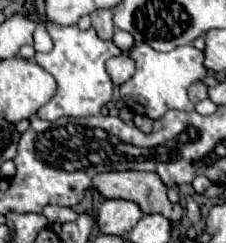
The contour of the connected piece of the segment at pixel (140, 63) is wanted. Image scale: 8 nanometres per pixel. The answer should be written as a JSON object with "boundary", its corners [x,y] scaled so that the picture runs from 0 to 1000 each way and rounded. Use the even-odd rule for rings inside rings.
{"boundary":[[[602,181],[575,198],[575,239],[602,255],[602,305],[531,354],[531,395],[593,469],[690,494],[752,444],[858,453],[823,370],[850,337],[894,329],[920,305],[920,288],[903,280],[903,222],[876,198],[823,181],[752,214],[690,214],[655,181]]]}

